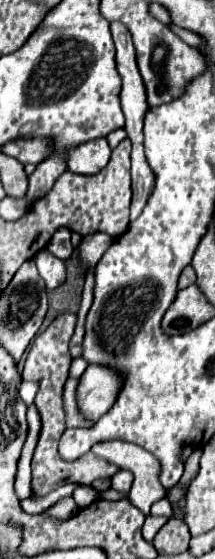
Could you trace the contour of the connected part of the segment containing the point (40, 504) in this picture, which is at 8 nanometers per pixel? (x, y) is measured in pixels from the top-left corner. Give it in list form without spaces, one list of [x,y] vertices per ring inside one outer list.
[[[67,483],[64,486],[52,491],[45,497],[27,498],[20,501],[22,509],[29,514],[38,514],[54,505],[66,496],[71,496],[78,483]]]

